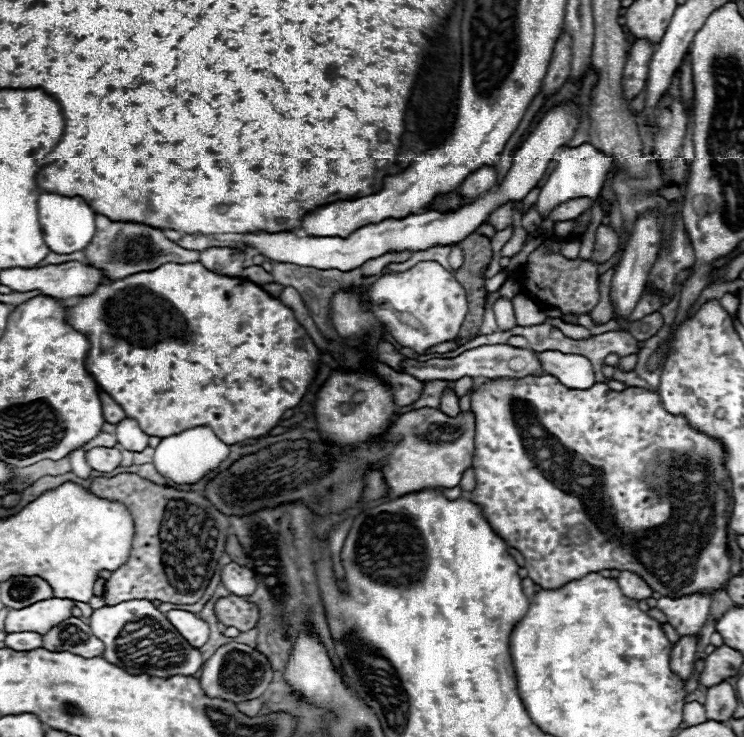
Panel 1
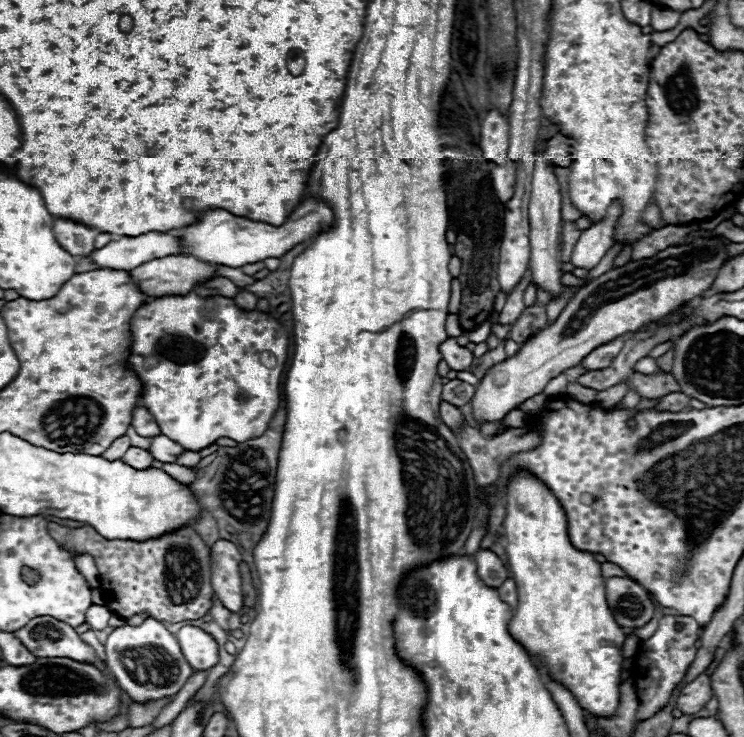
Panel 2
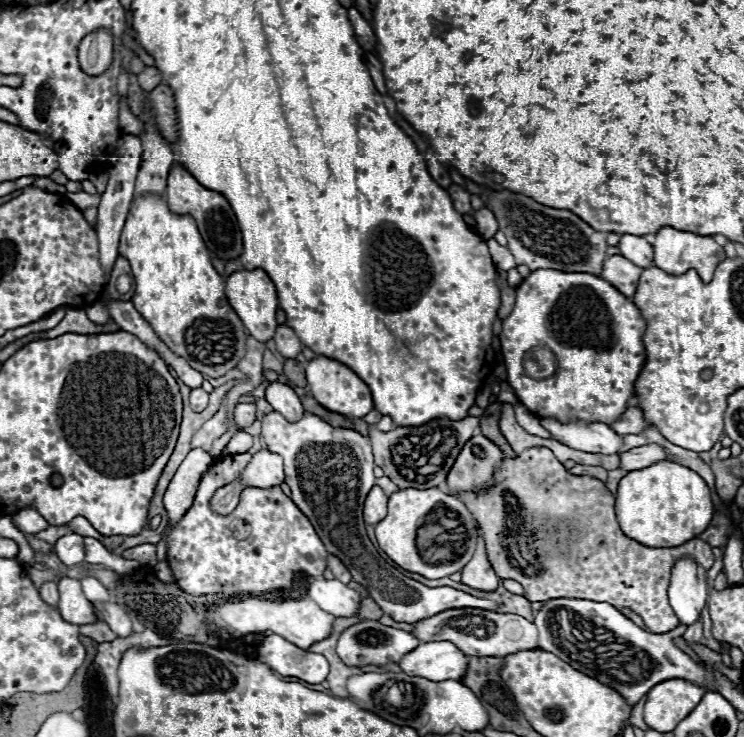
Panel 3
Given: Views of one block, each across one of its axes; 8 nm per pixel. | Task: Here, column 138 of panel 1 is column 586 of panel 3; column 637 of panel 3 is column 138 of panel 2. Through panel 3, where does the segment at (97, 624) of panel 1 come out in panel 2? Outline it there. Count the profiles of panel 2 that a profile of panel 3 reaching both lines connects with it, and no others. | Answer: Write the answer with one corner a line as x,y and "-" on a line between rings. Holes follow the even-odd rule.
146,618
140,626
122,624
114,628
108,634
104,650
110,674
134,702
152,702
174,696
194,672
194,668
186,662
176,636
156,618

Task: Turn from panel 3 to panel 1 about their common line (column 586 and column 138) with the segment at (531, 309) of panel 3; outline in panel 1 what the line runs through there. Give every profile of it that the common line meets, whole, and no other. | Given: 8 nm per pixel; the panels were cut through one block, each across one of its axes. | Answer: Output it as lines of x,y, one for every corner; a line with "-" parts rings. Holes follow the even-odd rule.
200,262
196,264
162,264
160,268
152,270
152,272
140,272
140,274
132,274
126,276
124,280
116,280
112,284
102,284
96,288
94,294
84,296
78,304
74,304
68,312
68,322
80,330
82,334
86,334
86,338
92,344
92,350
86,356
86,370
92,374
92,378
96,380
96,384
108,392
126,412
128,418
138,420
140,428
148,434
148,436
158,436
158,438
166,438
172,434
180,434
182,430
194,428
194,426
208,426
214,430
214,434
226,442
226,444
236,444
236,442
244,442
248,438
258,438
266,432
270,432
278,420
282,418
282,414
288,408
294,408
302,396
308,390
308,384
314,380
316,370
318,370
318,350
314,346
314,342
308,338
306,330
296,322
294,314
290,308
286,308
280,300
272,298
268,292
264,292
260,286
252,284
246,278
230,278
230,276
220,276
216,272
210,272
208,268
204,268
-
102,332
110,332
114,336
120,338
120,342
116,344
114,350
104,352
100,348
100,334
-
302,338
304,340
304,348
298,350
294,340

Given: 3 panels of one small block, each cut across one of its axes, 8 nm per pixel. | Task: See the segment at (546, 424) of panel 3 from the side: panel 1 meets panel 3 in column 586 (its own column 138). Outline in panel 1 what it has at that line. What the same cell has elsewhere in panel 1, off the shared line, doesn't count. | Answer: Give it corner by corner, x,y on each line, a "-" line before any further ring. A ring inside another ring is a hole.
124,418
124,422
116,424
116,438
118,444
130,452
142,452
144,448
148,448
148,434
144,434
144,430
138,426
138,422
134,418

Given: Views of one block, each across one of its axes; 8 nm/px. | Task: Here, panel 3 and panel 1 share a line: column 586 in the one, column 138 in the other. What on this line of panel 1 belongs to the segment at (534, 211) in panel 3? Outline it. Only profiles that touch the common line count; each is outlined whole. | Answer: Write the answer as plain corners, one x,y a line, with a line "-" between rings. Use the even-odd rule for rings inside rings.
96,214
96,234
92,242
84,248
84,252
88,258
86,262
94,268
104,270
110,280
120,280
138,272
150,272
166,262
188,264
200,260
200,254
196,250
180,248
176,242
168,240
158,228
134,222
112,222
102,214

